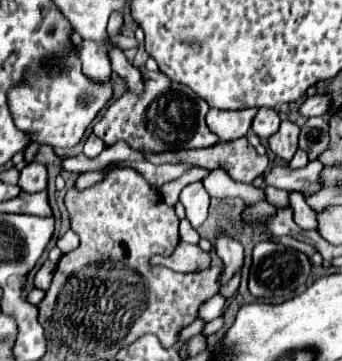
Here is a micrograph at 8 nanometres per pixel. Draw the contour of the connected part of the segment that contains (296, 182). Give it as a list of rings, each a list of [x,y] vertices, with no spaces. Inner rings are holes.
[[[314,160],[310,164],[306,164],[300,170],[292,170],[288,166],[274,166],[266,176],[266,184],[274,186],[274,188],[282,188],[282,190],[296,190],[304,196],[310,196],[314,192],[320,190],[320,172],[322,172],[322,164],[320,160]]]

